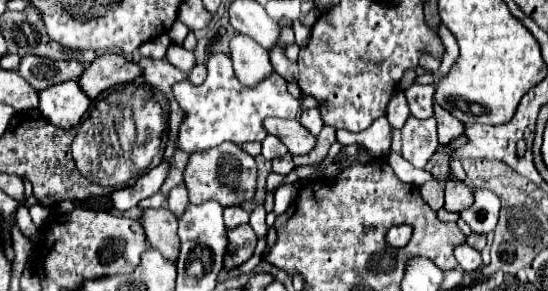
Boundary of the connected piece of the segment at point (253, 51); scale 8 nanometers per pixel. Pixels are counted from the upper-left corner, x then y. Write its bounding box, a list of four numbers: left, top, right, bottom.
[231,34,275,88]

